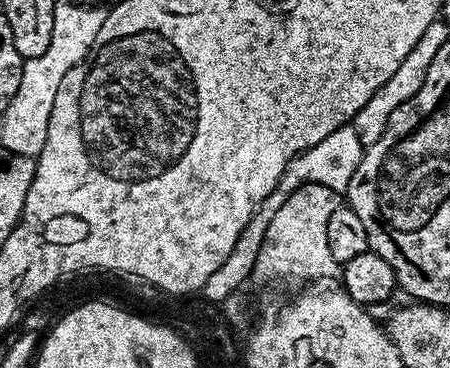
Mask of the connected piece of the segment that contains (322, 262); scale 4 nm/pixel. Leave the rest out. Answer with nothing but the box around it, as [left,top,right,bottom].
[253,186,343,284]

